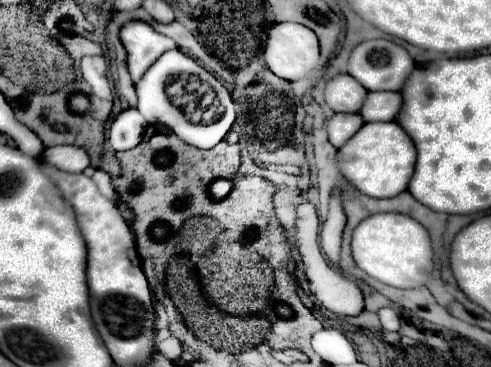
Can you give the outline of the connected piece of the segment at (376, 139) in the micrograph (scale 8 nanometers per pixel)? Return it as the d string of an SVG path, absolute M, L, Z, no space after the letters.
M396 121L390 123L364 123L362 129L338 149L338 167L342 175L364 195L386 199L396 197L408 189L416 165L416 147L412 139Z

